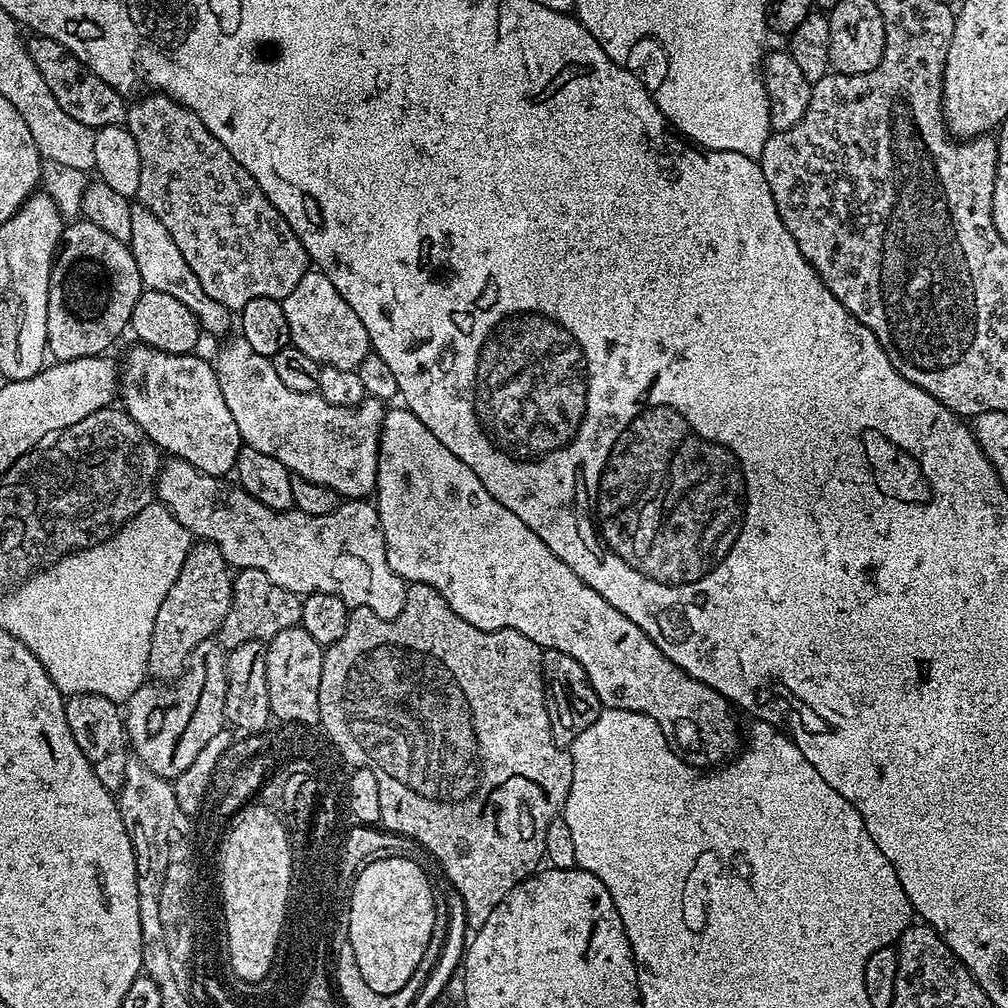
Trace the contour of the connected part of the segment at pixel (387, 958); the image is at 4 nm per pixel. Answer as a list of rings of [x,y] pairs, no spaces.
[[[382,858],[363,865],[353,883],[350,912],[357,959],[364,968],[364,976],[367,977],[368,983],[371,983],[372,988],[384,992],[398,988],[408,979],[412,968],[415,968],[416,961],[424,949],[424,941],[430,942],[430,934],[434,927],[434,894],[431,893],[431,882],[427,880],[422,866],[410,858]]]

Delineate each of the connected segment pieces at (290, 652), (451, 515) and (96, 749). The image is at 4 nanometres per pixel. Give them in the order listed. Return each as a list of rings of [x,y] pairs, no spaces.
[[[299,626],[279,632],[273,640],[267,641],[266,654],[266,687],[270,690],[270,710],[289,719],[315,720],[318,710],[318,686],[322,686],[322,662],[325,645],[314,642],[310,634]]]
[[[407,406],[399,407],[389,407],[385,411],[384,421],[380,427],[380,449],[376,455],[374,503],[378,510],[378,518],[386,542],[386,562],[390,562],[390,570],[394,570],[394,574],[401,576],[408,584],[428,584],[434,590],[438,590],[438,594],[442,594],[442,598],[446,598],[450,610],[454,610],[454,614],[458,614],[458,618],[470,622],[470,626],[478,626],[478,630],[487,632],[503,628],[518,630],[518,634],[526,634],[526,638],[530,638],[530,642],[537,644],[541,650],[553,648],[562,650],[562,654],[570,654],[570,658],[582,662],[582,670],[586,670],[586,678],[590,678],[590,686],[594,686],[594,694],[598,694],[604,708],[634,710],[638,714],[646,714],[650,718],[654,718],[654,722],[658,722],[658,726],[662,726],[662,734],[666,734],[669,744],[692,767],[708,770],[735,757],[741,747],[741,745],[739,746],[740,732],[736,729],[735,714],[737,715],[737,713],[734,711],[733,705],[729,704],[728,699],[710,686],[698,682],[698,678],[690,678],[690,674],[686,674],[681,668],[674,666],[674,662],[670,662],[670,658],[666,658],[666,654],[662,654],[662,650],[658,650],[658,646],[654,646],[654,642],[650,642],[648,635],[638,626],[634,626],[634,622],[630,622],[630,618],[626,618],[626,614],[622,614],[622,610],[614,610],[614,606],[610,606],[610,602],[606,602],[606,598],[602,598],[602,594],[598,594],[598,590],[590,590],[590,586],[586,586],[586,582],[582,582],[582,578],[578,578],[578,574],[574,574],[574,570],[570,570],[570,566],[566,566],[566,562],[562,562],[562,558],[558,558],[554,554],[554,550],[550,550],[550,546],[546,546],[546,542],[542,542],[542,538],[538,538],[538,534],[534,534],[534,530],[530,530],[530,526],[526,526],[526,522],[522,522],[522,518],[518,518],[518,514],[510,514],[510,510],[506,510],[506,506],[502,506],[502,502],[498,502],[498,498],[494,498],[490,494],[490,490],[486,490],[486,486],[482,486],[482,482],[478,482],[478,474],[474,474],[474,470],[470,470],[470,466],[466,466],[466,462],[454,458],[454,454],[450,454],[450,450],[446,450],[446,446],[442,446],[442,442],[438,442],[438,438],[434,438],[434,434],[430,434],[430,430],[426,430],[426,426],[422,426],[422,422],[418,422],[416,415]]]
[[[78,694],[65,699],[66,722],[74,735],[74,742],[86,755],[94,774],[102,786],[117,793],[125,781],[126,766],[130,759],[130,746],[121,707],[117,701],[96,694]]]

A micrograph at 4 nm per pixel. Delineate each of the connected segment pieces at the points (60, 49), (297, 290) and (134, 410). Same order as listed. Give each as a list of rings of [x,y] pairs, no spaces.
[[[36,36],[29,39],[27,45],[34,66],[38,66],[42,78],[46,78],[46,86],[50,86],[50,94],[54,94],[54,102],[58,102],[58,106],[66,110],[66,114],[70,114],[74,122],[82,122],[82,126],[97,130],[123,125],[127,121],[129,101],[124,101],[127,99],[118,90],[114,90],[114,86],[106,86],[106,82],[102,82],[98,74],[94,74],[82,61],[74,58],[74,54],[66,50],[66,46],[54,42],[54,38],[49,36]]]
[[[309,270],[282,303],[286,310],[286,322],[290,322],[291,347],[302,350],[322,366],[356,371],[358,362],[362,362],[362,358],[366,358],[370,351],[368,331],[366,326],[362,326],[358,314],[350,310],[346,298],[334,290],[334,282],[330,282],[326,274]]]
[[[137,343],[135,347],[125,354],[124,364],[122,360],[122,367],[119,369],[118,400],[124,411],[130,418],[134,418],[134,422],[138,422],[138,426],[154,441],[161,453],[190,462],[190,466],[202,470],[202,474],[227,477],[236,467],[242,441],[237,423],[234,422],[234,417],[222,396],[213,361],[203,360],[200,354],[166,354],[142,343]]]

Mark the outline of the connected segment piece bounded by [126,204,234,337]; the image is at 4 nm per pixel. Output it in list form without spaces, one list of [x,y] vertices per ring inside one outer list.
[[[141,204],[132,205],[130,212],[130,234],[127,244],[134,255],[134,262],[137,263],[139,277],[146,290],[156,290],[158,293],[173,295],[178,302],[186,306],[196,316],[200,328],[208,335],[223,337],[224,333],[232,324],[234,316],[231,309],[228,309],[210,298],[202,288],[201,282],[194,275],[194,270],[186,263],[186,258],[178,250],[174,240],[170,238],[166,226],[159,222],[156,215],[149,212],[148,208]]]

